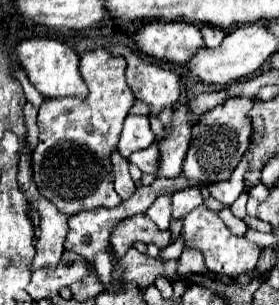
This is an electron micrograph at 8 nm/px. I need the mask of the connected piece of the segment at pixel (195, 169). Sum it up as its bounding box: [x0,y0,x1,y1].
[182,98,252,184]

